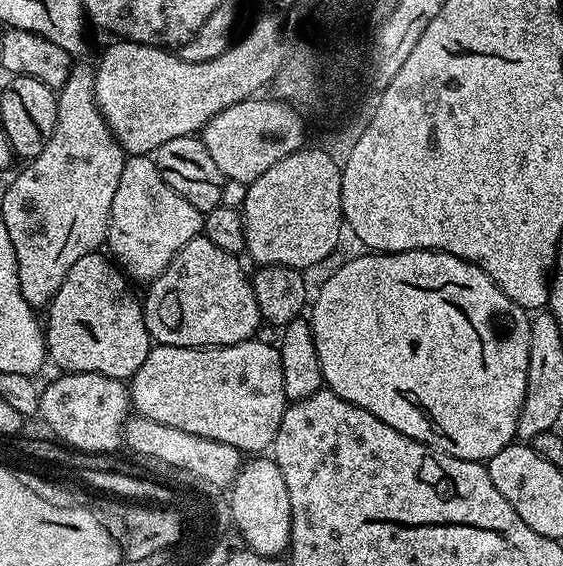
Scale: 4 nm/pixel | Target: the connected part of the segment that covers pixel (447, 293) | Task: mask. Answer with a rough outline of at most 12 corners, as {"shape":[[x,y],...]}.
{"shape":[[447,251],[362,253],[323,384],[457,459],[515,442],[531,316]]}

